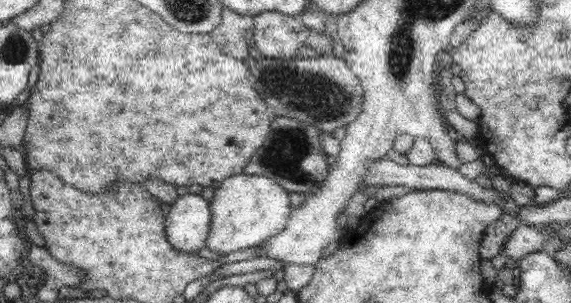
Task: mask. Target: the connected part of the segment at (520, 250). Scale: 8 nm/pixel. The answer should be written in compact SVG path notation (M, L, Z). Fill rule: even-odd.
M521 223L507 236L500 252L505 257L518 261L530 253L541 251L546 242L547 234L540 227L530 227Z

